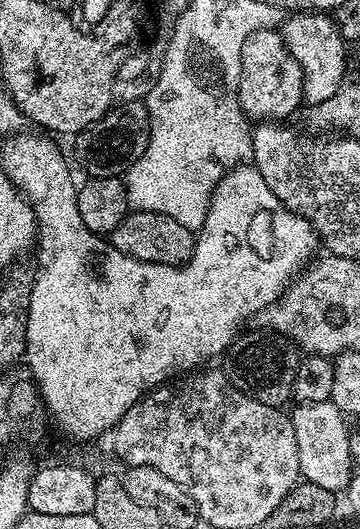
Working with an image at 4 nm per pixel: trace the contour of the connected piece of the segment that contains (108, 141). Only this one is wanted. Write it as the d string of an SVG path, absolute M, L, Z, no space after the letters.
M127 99L122 103L124 105L116 104L101 119L74 134L75 157L88 178L123 177L133 167L133 163L145 155L151 130L147 106L139 99Z

